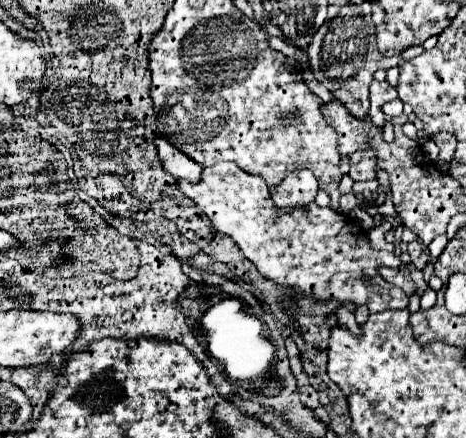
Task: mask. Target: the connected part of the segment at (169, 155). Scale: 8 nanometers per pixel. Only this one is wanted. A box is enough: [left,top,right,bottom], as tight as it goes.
[157,139,203,183]

